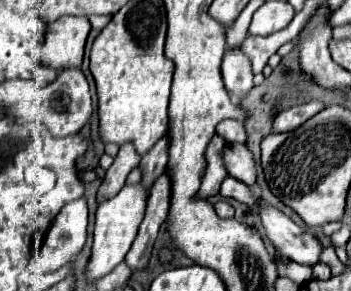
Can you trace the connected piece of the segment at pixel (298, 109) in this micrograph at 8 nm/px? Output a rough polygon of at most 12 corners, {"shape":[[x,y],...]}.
{"shape":[[322,101],[294,105],[280,111],[272,123],[272,133],[300,127],[314,117]]}

